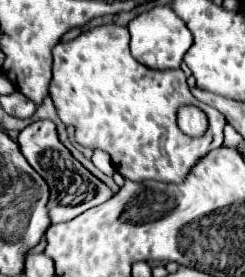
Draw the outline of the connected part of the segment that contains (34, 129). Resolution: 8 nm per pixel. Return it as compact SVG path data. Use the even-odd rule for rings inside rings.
M34 121L26 129L20 131L18 137L20 153L26 157L30 167L48 183L50 187L50 201L48 211L52 223L62 223L78 217L80 213L108 201L112 197L112 191L98 181L90 171L86 171L72 155L70 151L58 141L56 125L52 121Z

